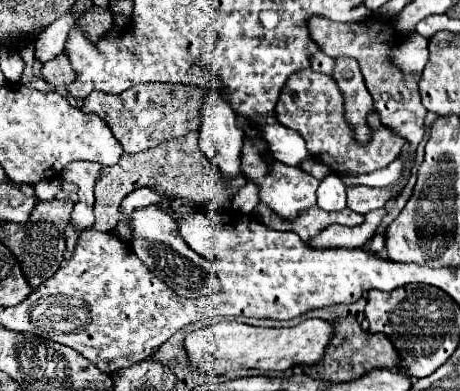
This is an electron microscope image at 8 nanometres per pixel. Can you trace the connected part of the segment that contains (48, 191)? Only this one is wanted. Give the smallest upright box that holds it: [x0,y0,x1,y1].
[35,180,59,200]

